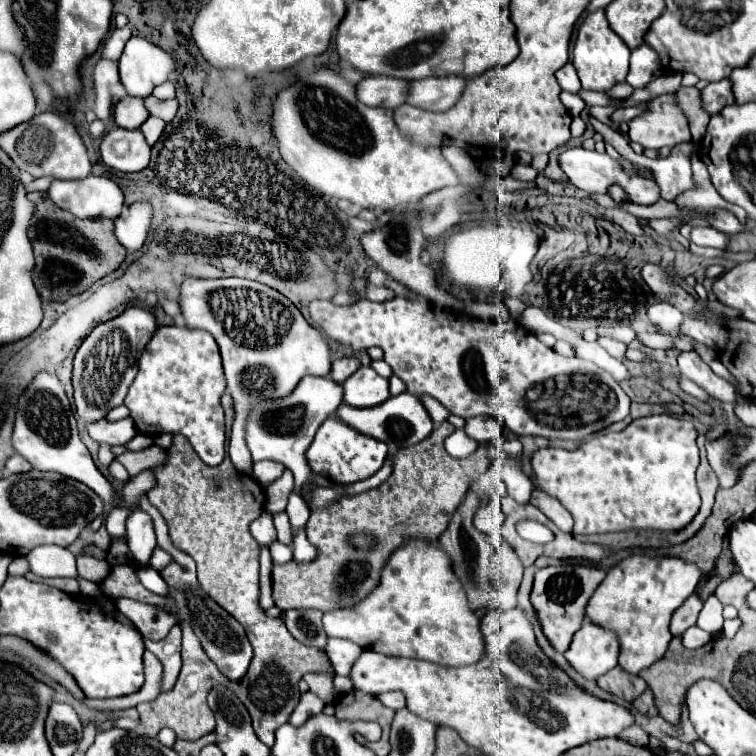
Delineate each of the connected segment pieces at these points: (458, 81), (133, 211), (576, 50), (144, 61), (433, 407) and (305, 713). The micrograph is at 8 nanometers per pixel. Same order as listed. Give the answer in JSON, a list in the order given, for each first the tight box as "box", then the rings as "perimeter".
[{"box":[407,77,467,111],"perimeter":[[[427,77],[425,81],[411,81],[407,103],[429,111],[447,111],[459,101],[467,81],[467,77]]]},{"box":[113,201,153,251],"perimeter":[[[135,201],[127,211],[113,219],[115,237],[127,251],[137,251],[143,247],[147,233],[151,229],[153,207],[147,201]]]},{"box":[573,9,629,91],"perimeter":[[[603,9],[589,13],[579,27],[579,35],[573,47],[573,65],[579,73],[583,89],[589,91],[609,91],[613,85],[625,81],[629,73],[629,47],[609,29]]]},{"box":[119,37,173,99],"perimeter":[[[131,37],[119,59],[121,83],[129,95],[141,99],[149,97],[157,85],[165,83],[173,71],[173,57],[145,37]]]},{"box":[421,397,449,425],"perimeter":[[[421,397],[421,403],[423,403],[425,409],[429,411],[429,415],[431,415],[431,419],[433,419],[435,425],[441,425],[441,423],[449,417],[449,411],[447,411],[439,401],[435,401],[435,399],[431,399],[431,397]]]},{"box":[289,691,325,727],"perimeter":[[[307,691],[307,693],[303,693],[303,695],[301,695],[301,701],[299,701],[299,705],[295,707],[295,711],[293,711],[293,715],[291,715],[289,723],[299,727],[299,725],[303,725],[309,717],[313,717],[313,715],[321,713],[321,711],[323,711],[323,707],[325,707],[325,703],[323,703],[315,693]]]}]

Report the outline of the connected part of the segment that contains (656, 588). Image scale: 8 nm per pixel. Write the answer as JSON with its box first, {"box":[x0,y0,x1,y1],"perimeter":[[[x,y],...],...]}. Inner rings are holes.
{"box":[587,555,701,675],"perimeter":[[[629,555],[613,565],[601,585],[587,603],[587,617],[611,631],[617,631],[621,641],[619,665],[637,675],[653,661],[665,655],[669,641],[671,615],[695,591],[701,579],[701,569],[677,555]]]}

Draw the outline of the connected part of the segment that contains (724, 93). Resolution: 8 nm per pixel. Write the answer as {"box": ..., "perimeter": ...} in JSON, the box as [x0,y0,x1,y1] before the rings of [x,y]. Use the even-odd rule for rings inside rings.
{"box":[703,81,733,115],"perimeter":[[[715,81],[709,83],[703,89],[703,107],[715,115],[719,109],[723,109],[725,105],[733,105],[733,89],[731,89],[731,81]]]}

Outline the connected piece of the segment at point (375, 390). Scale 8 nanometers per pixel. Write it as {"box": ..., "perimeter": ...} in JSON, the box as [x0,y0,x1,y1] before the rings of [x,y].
{"box":[343,367,389,407],"perimeter":[[[359,367],[345,383],[345,397],[343,401],[351,407],[375,407],[375,405],[381,405],[383,401],[389,399],[389,381],[379,377],[371,367]]]}

